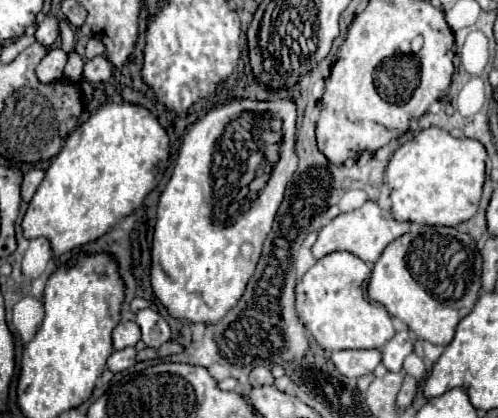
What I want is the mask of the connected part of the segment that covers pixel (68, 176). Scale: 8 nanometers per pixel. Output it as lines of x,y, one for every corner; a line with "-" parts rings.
104,103
76,131
70,133
62,151
52,159
44,181
40,183
28,211
22,219
26,239
46,237
52,247
52,257
60,257
76,247
82,247
106,235
122,217
132,215
146,195
162,177
170,155
170,141
158,119
144,107
130,103

